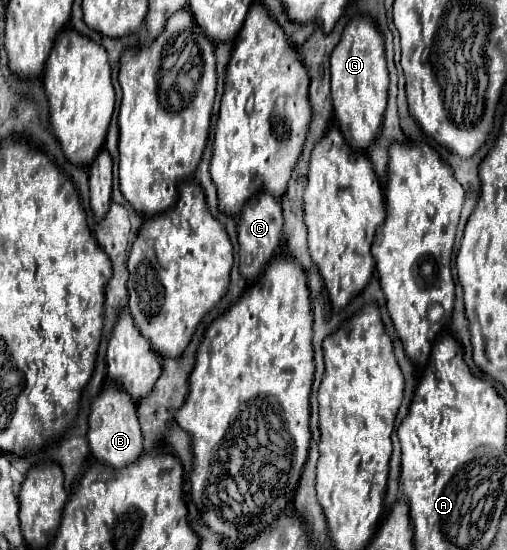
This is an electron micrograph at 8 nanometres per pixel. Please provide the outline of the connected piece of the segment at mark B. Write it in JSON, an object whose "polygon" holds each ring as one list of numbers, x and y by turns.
{"polygon":[[111,383,103,387,99,397,95,397,91,403,87,439,91,445,91,453,99,461,115,469,121,469,123,465,133,463,143,453,143,435,141,435,141,427,137,421,137,403,129,399,127,391,121,391,121,387,111,385]]}

